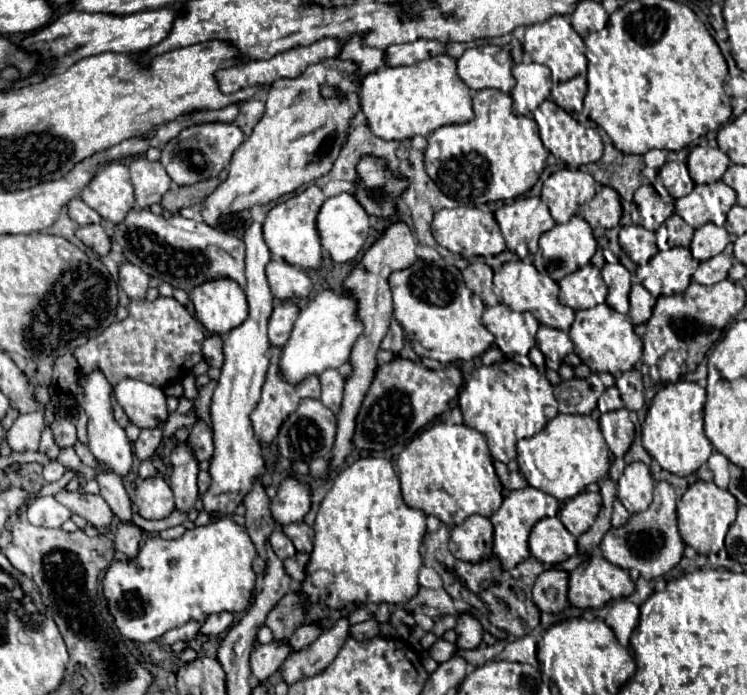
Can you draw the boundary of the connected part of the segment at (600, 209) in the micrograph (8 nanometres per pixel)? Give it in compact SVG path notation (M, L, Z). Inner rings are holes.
M600 186L594 200L590 200L590 204L584 206L584 220L596 228L614 228L618 226L620 218L622 218L622 206L620 206L620 198L618 192L608 188L608 186Z

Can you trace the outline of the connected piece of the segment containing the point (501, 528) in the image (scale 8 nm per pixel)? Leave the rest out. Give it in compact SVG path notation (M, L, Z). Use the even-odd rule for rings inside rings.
M526 486L522 490L514 490L510 492L500 510L492 514L492 524L494 524L494 544L492 544L492 552L498 556L500 566L502 568L514 568L520 562L524 562L526 558L530 558L530 548L528 548L528 534L532 530L532 526L542 520L542 518L556 516L560 508L560 502L556 498L552 498L550 494L544 494L532 486Z

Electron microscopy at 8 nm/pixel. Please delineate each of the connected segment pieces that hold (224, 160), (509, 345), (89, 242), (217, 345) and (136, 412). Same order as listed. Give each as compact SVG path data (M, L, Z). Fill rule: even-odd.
M234 122L190 124L176 138L166 142L166 146L162 148L160 162L176 184L190 186L208 178L216 178L224 170L224 166L230 162L232 152L242 142L244 142L244 132Z
M496 304L492 308L488 306L484 310L482 322L496 336L496 346L508 356L526 356L534 346L534 336L540 326L530 312L518 314L506 304Z
M100 224L80 226L76 230L76 238L80 238L84 242L84 246L88 246L88 248L96 246L98 256L106 256L110 252L110 236L106 234L106 230Z
M212 334L204 340L204 346L202 346L202 352L204 352L204 360L210 364L210 366L216 366L216 368L222 368L224 364L224 354L222 354L222 338L218 334Z
M126 378L114 384L114 396L130 422L138 428L154 428L158 422L168 418L166 396L152 384Z

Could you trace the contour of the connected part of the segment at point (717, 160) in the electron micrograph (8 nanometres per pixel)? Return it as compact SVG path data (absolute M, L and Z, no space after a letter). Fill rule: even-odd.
M696 146L688 156L688 170L696 184L712 184L722 178L730 166L730 158L720 148Z

